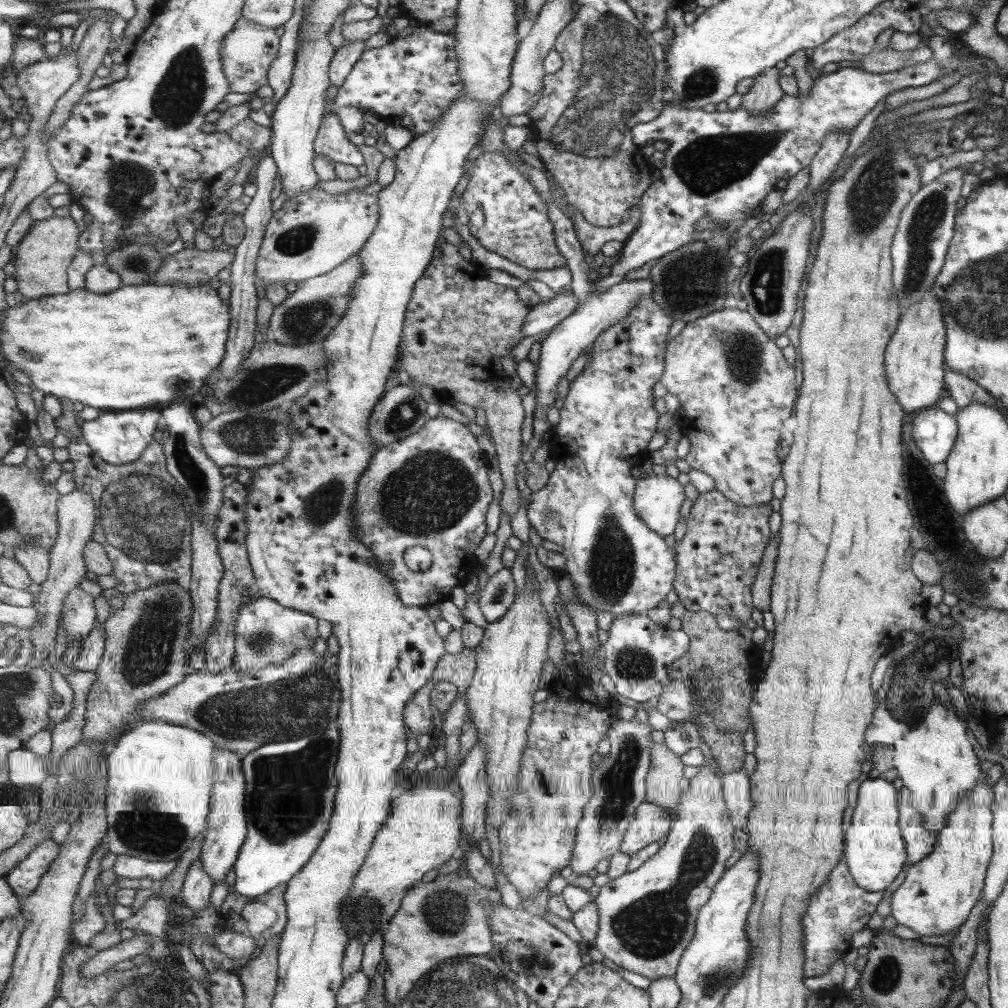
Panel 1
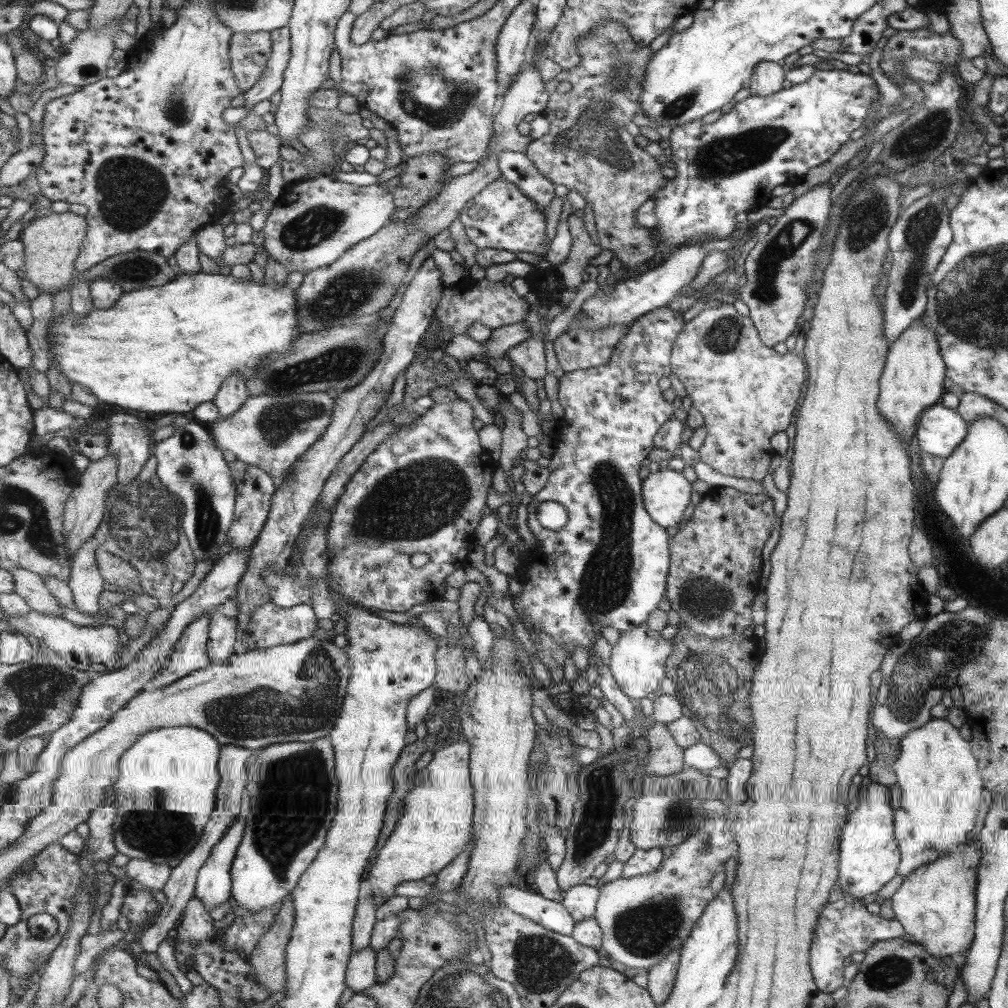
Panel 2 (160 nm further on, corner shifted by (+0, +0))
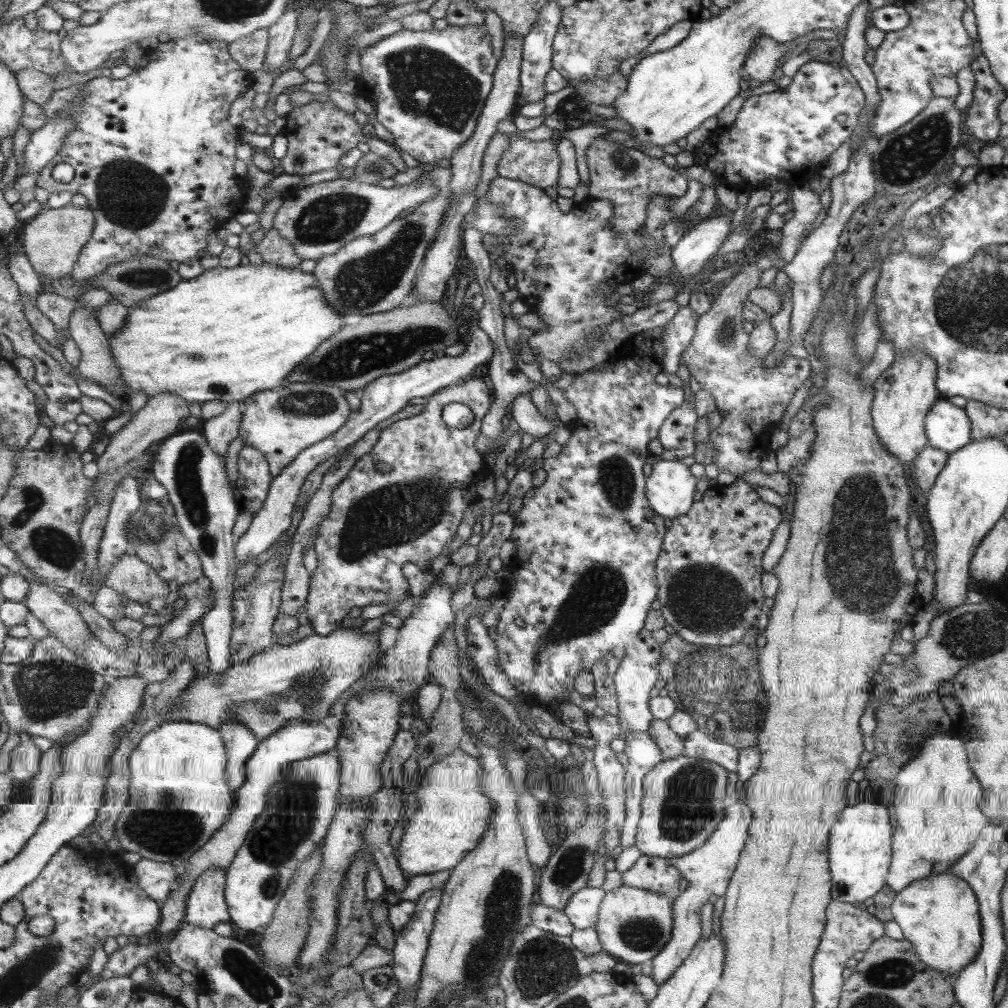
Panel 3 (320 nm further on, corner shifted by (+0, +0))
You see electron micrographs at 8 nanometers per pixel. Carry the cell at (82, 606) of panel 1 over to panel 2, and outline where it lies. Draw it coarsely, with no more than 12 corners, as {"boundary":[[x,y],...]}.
{"boundary":[[87,540],[74,554],[70,586],[77,610],[100,612],[108,587]]}

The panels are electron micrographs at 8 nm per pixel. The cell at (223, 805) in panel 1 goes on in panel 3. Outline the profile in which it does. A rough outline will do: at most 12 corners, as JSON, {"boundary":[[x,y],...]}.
{"boundary":[[203,873],[187,899],[186,923],[215,928],[231,920],[227,873]]}

